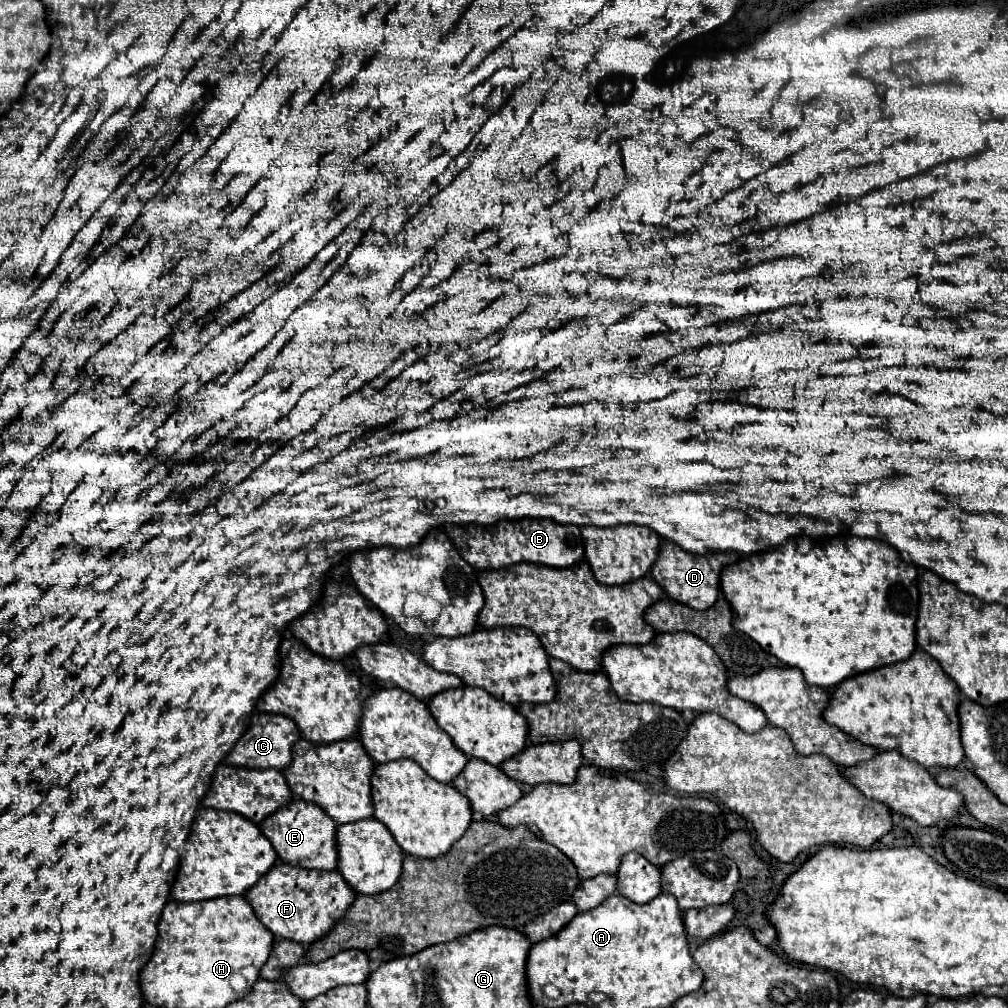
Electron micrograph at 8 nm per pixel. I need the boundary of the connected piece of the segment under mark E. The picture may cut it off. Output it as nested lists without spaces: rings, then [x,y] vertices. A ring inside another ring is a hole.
[[[293,799],[285,807],[265,817],[259,823],[259,829],[271,841],[277,857],[283,863],[299,865],[305,869],[323,869],[323,871],[333,871],[337,865],[337,843],[335,843],[337,825],[325,815],[325,811],[321,811],[321,807],[309,801]]]

